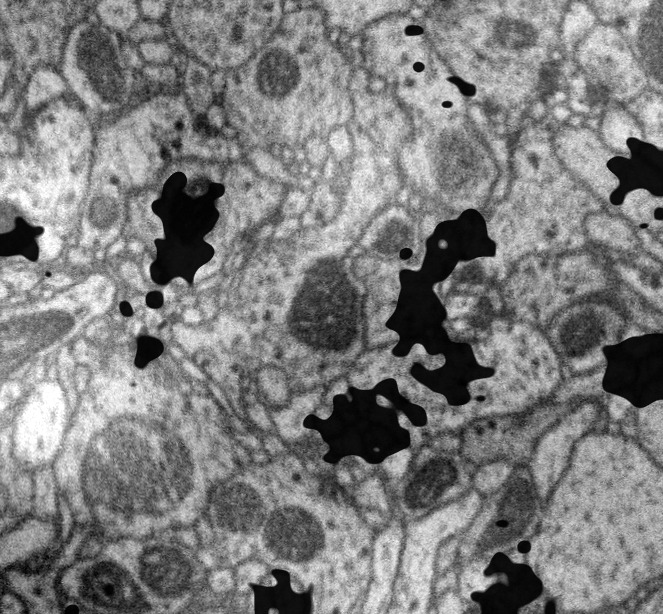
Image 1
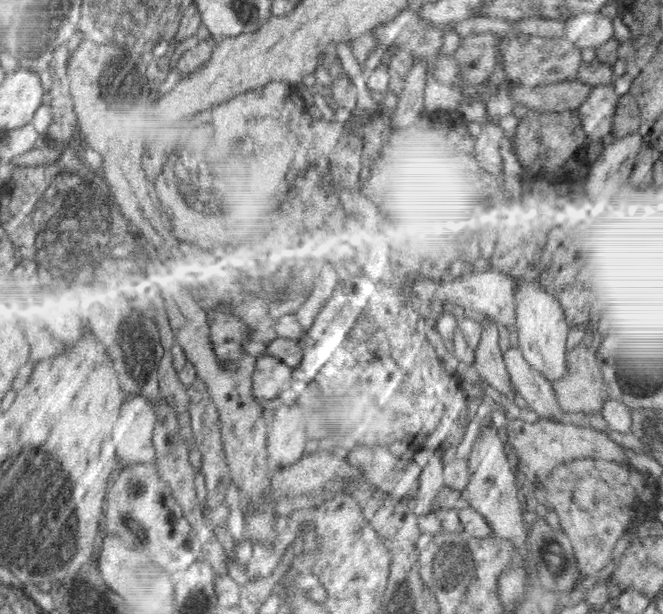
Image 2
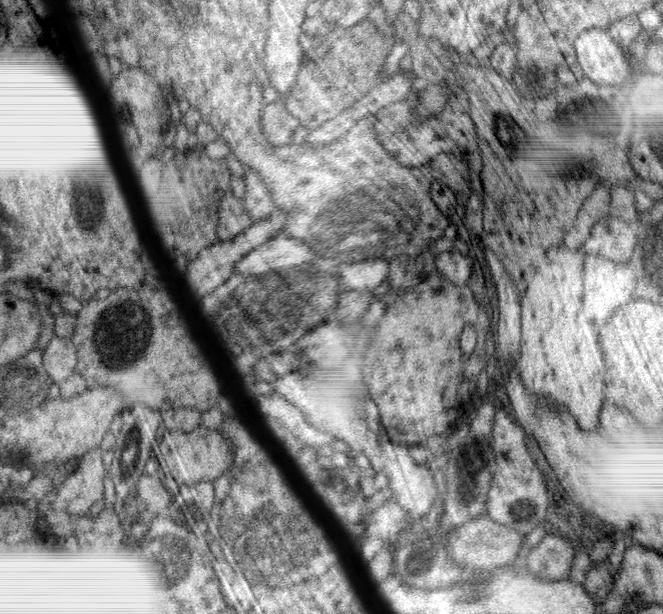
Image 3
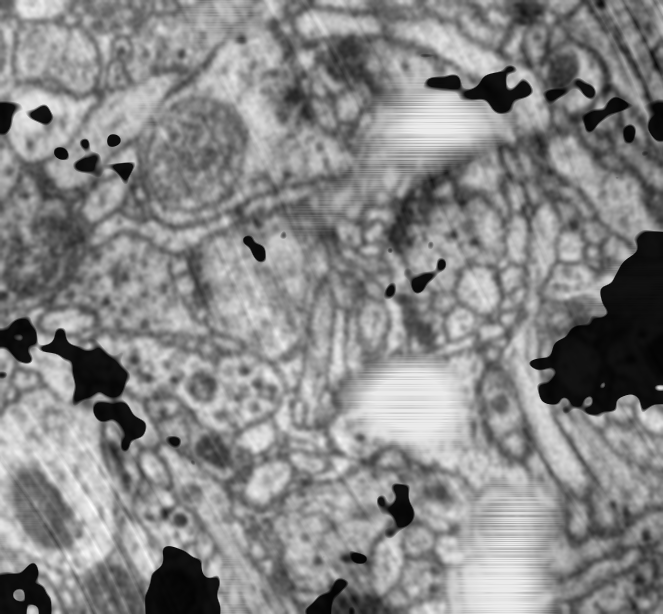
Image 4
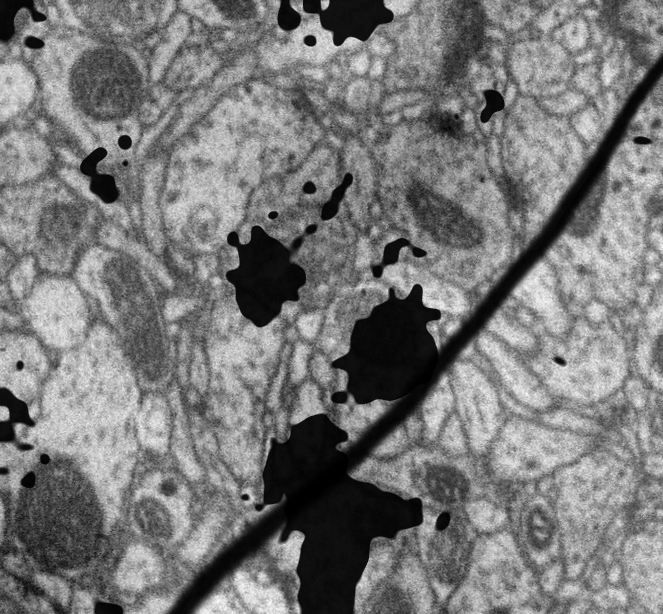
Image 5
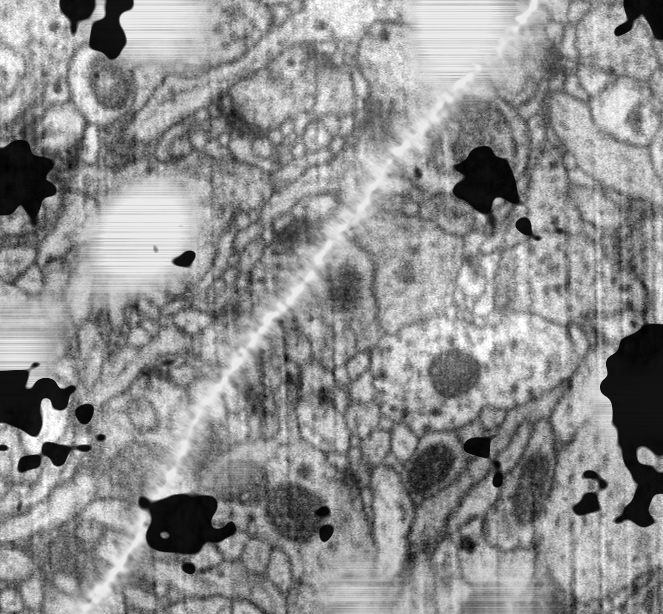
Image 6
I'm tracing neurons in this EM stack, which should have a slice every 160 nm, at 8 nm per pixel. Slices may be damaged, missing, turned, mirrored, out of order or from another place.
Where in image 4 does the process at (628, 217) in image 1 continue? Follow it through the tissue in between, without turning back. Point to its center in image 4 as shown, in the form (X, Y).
(122, 115)

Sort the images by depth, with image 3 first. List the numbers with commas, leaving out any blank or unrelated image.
3, 5, 2, 4, 6, 1

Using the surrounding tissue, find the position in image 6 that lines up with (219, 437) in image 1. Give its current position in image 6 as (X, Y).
(241, 420)

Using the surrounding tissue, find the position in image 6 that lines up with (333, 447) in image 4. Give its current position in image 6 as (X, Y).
(329, 432)

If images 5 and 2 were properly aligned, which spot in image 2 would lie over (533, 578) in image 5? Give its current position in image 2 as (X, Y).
(543, 577)

